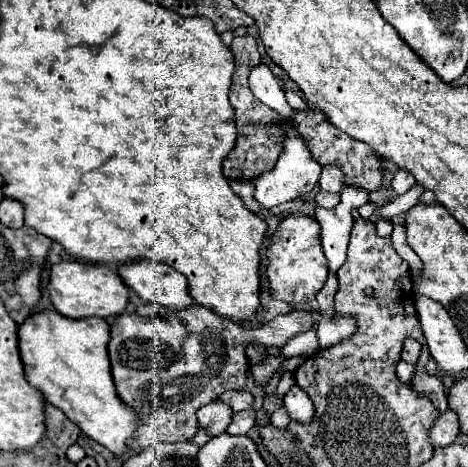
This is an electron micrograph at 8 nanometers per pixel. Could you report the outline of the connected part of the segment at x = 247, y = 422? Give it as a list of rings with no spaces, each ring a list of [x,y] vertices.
[[[248,409],[248,411],[240,411],[240,413],[234,413],[232,417],[232,423],[228,425],[228,433],[230,435],[246,435],[256,423],[256,411],[254,409]]]

